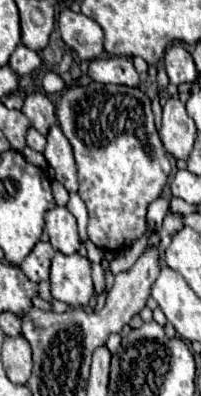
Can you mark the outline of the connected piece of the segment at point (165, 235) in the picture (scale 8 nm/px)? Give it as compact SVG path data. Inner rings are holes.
M168 211L166 217L164 217L164 225L162 225L162 229L160 229L160 251L164 251L164 249L170 245L172 235L174 235L176 231L180 231L182 227L184 227L182 215Z

